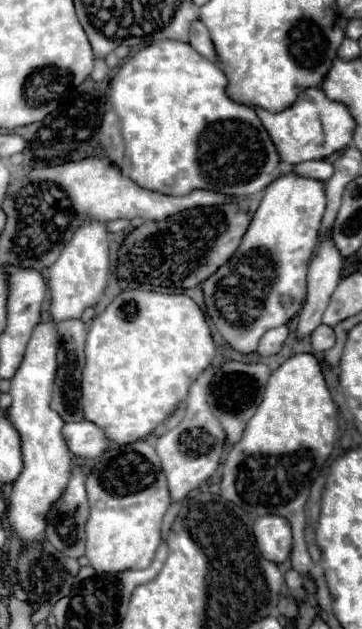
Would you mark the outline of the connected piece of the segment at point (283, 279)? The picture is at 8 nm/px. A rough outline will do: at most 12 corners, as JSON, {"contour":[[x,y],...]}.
{"contour":[[275,179],[201,283],[225,343],[255,353],[303,307],[325,199]]}

